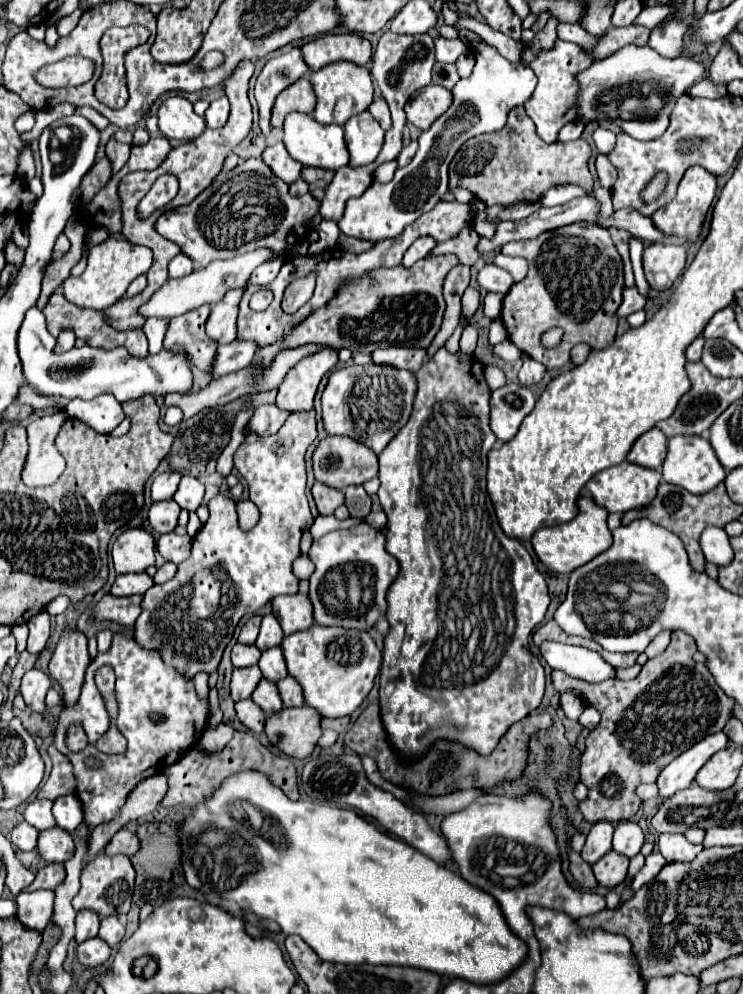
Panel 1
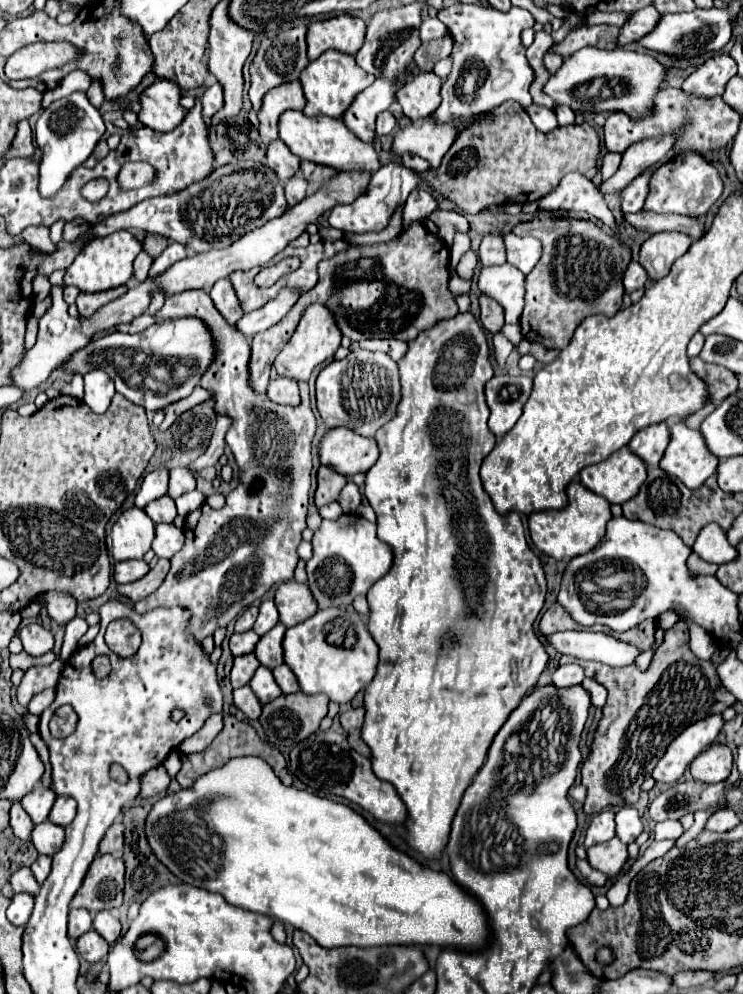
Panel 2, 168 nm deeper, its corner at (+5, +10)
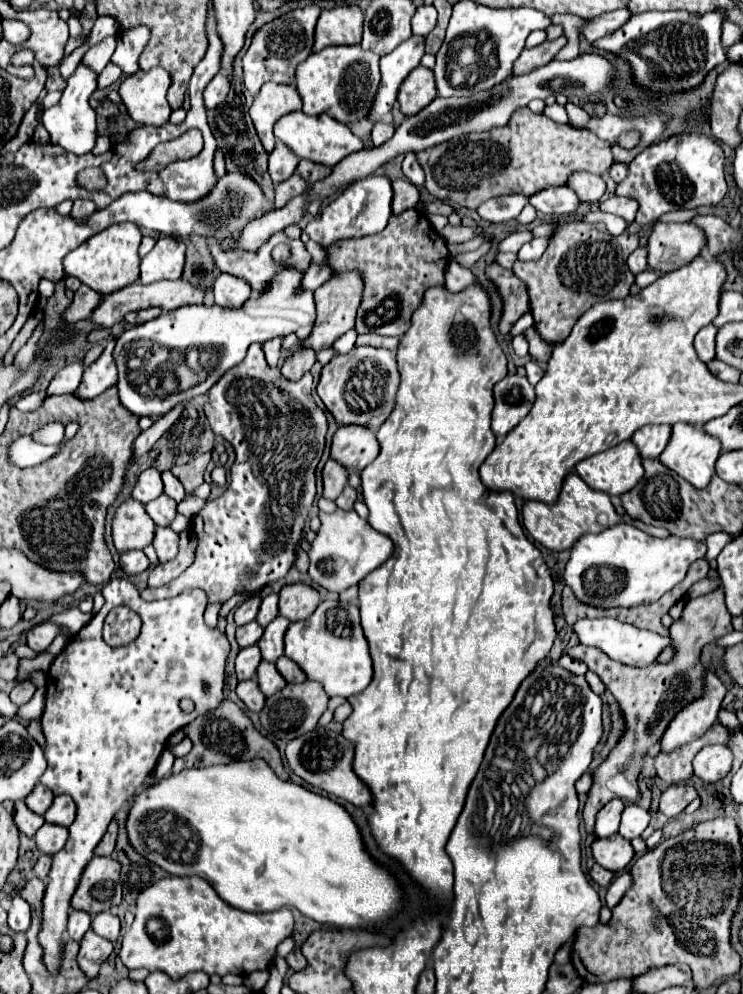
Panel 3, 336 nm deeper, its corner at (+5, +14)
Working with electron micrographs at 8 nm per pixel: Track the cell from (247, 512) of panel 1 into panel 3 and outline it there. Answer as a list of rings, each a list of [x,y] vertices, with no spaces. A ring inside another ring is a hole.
[[[185,498],[183,502],[179,502],[177,510],[189,518],[189,516],[195,516],[197,512],[201,512],[203,506],[205,506],[205,500],[201,500],[201,498]]]

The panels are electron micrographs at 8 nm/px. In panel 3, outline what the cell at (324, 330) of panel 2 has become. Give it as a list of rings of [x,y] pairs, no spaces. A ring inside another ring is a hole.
[[[345,272],[345,274],[337,274],[331,276],[321,288],[315,290],[315,304],[317,304],[317,320],[313,324],[313,332],[309,334],[309,340],[299,340],[297,346],[287,350],[287,358],[293,356],[293,352],[297,352],[297,348],[313,348],[315,352],[321,352],[323,348],[331,346],[333,340],[337,340],[339,336],[343,336],[347,330],[353,328],[355,324],[355,314],[357,314],[357,306],[361,302],[361,290],[363,290],[363,282],[359,278],[357,272]]]

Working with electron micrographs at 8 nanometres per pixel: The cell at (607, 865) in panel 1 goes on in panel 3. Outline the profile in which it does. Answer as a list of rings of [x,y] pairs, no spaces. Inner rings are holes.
[[[613,834],[609,838],[595,838],[591,844],[591,852],[597,864],[611,872],[621,872],[633,858],[631,842],[625,840],[621,834]]]

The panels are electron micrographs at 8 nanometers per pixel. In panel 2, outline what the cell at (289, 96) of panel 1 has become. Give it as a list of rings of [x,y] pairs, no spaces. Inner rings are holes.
[[[299,80],[271,88],[263,98],[261,110],[257,112],[261,138],[277,140],[279,116],[285,110],[303,110],[303,108],[305,108],[305,98],[303,98],[303,88],[301,88]]]

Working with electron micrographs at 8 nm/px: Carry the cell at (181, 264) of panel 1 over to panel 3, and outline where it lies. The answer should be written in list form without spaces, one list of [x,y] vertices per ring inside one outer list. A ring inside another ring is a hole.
[[[161,236],[155,248],[141,260],[141,284],[151,284],[157,280],[177,280],[181,278],[185,262],[185,244],[173,236]]]

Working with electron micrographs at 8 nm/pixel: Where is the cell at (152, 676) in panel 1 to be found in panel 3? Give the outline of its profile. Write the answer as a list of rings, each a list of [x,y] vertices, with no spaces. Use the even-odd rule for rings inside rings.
[[[125,578],[109,580],[101,590],[105,604],[93,616],[93,620],[79,630],[65,650],[53,660],[49,674],[47,674],[47,704],[41,716],[43,734],[47,738],[45,758],[47,770],[41,776],[41,784],[53,790],[53,794],[69,794],[77,804],[77,818],[69,826],[69,840],[63,850],[53,856],[53,864],[47,876],[47,888],[43,896],[43,916],[39,928],[39,944],[43,948],[43,964],[51,976],[61,970],[63,960],[63,946],[67,942],[65,928],[69,918],[69,902],[79,884],[79,878],[93,858],[95,846],[101,842],[103,834],[107,832],[109,822],[117,814],[117,810],[127,804],[143,786],[145,778],[155,770],[155,764],[165,750],[167,738],[185,728],[193,718],[205,716],[223,702],[223,680],[225,680],[225,660],[229,654],[229,642],[225,634],[217,628],[207,628],[203,622],[203,612],[207,604],[207,596],[203,590],[185,590],[175,598],[145,602],[141,600],[137,588]],[[115,606],[129,606],[137,610],[143,620],[141,634],[135,642],[125,648],[111,648],[105,644],[101,636],[103,620]],[[203,682],[209,684],[207,692]],[[191,698],[195,702],[195,710],[191,714],[183,714],[179,710],[179,700]]]

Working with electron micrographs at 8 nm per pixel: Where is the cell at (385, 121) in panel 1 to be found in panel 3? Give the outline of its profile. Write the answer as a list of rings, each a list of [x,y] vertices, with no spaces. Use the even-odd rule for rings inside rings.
[[[375,124],[373,126],[373,132],[371,132],[371,138],[373,138],[373,144],[375,146],[381,146],[385,140],[389,140],[395,132],[395,126],[393,124]]]

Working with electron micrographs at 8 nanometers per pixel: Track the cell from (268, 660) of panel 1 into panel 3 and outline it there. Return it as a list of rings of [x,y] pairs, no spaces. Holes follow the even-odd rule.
[[[277,616],[263,632],[261,640],[257,642],[257,646],[261,648],[261,656],[267,662],[277,662],[277,658],[283,656],[283,636],[285,630],[289,626],[289,620],[285,620],[283,616]]]

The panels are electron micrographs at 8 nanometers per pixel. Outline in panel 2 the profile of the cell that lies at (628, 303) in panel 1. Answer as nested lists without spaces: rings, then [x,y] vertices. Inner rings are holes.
[[[631,262],[629,266],[627,266],[627,272],[625,272],[625,278],[623,278],[623,284],[625,284],[625,292],[627,294],[631,294],[633,290],[637,290],[637,288],[643,288],[645,286],[645,282],[647,282],[647,270],[639,264],[639,262]]]

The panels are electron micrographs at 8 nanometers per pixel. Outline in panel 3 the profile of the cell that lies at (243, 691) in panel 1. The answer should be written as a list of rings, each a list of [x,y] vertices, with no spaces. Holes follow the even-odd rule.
[[[249,646],[249,648],[241,648],[235,660],[235,672],[237,672],[237,680],[249,680],[255,676],[257,666],[261,662],[261,652],[259,646]]]

